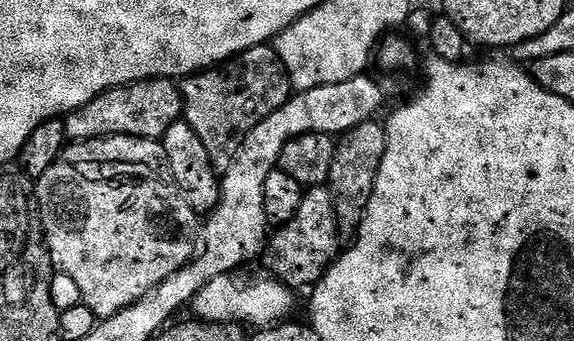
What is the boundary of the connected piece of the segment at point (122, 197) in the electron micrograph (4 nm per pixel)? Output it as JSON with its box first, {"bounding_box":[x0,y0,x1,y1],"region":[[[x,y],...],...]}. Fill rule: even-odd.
{"bounding_box":[35,137,199,319],"region":[[[96,137],[93,141],[78,141],[66,144],[65,150],[47,167],[42,177],[35,181],[35,205],[39,210],[39,218],[49,230],[48,246],[54,255],[55,266],[60,272],[71,275],[81,292],[81,299],[84,305],[95,311],[98,319],[104,319],[115,315],[120,309],[131,307],[137,301],[142,301],[149,292],[159,283],[175,271],[179,271],[193,260],[199,249],[199,215],[183,199],[179,187],[173,182],[173,172],[169,169],[169,159],[165,156],[165,147],[160,140],[147,137]]]}

